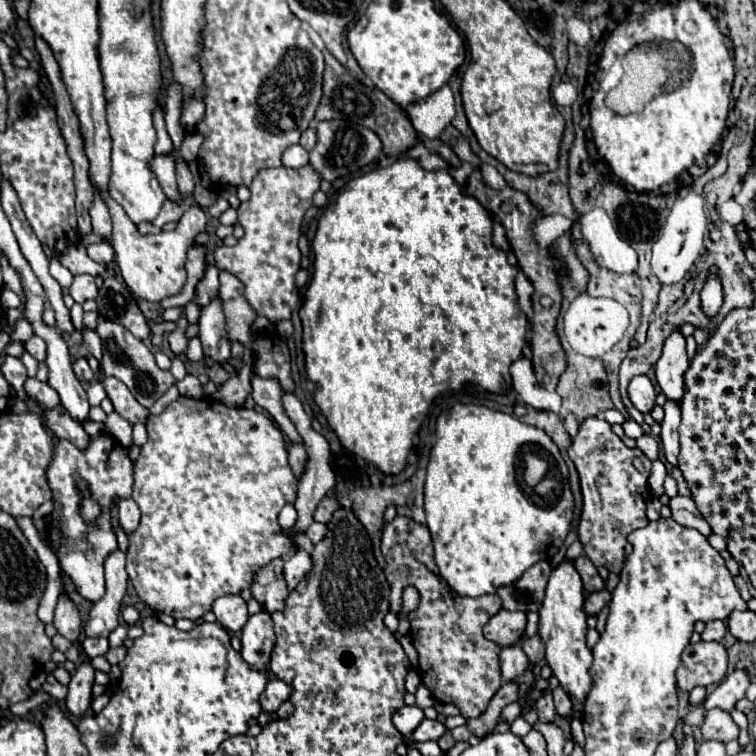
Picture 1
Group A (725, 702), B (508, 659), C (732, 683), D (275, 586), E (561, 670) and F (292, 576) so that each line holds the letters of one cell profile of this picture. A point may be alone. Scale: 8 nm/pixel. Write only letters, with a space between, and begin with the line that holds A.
A C
B
D
E
F

